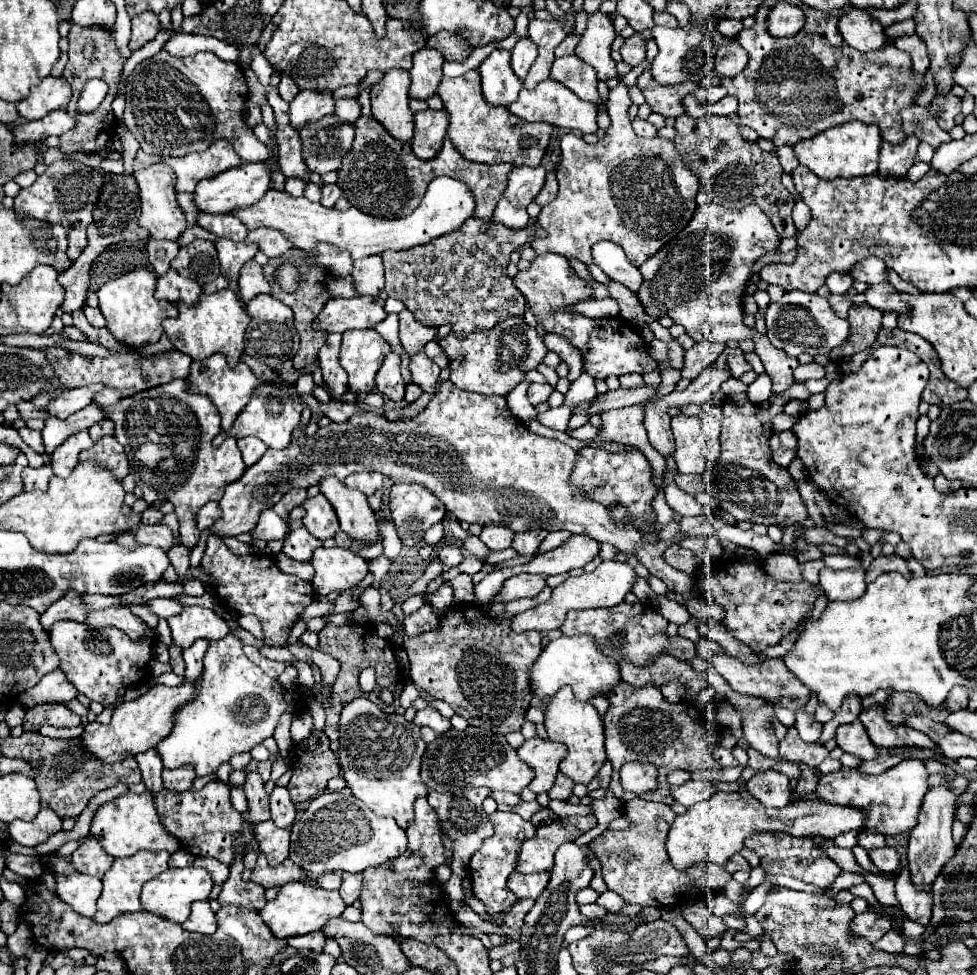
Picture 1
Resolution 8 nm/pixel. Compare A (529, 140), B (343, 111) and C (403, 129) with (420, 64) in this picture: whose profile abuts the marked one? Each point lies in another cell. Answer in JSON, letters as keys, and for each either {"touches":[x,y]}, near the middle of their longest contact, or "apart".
{"A":{"touches":[438,84]},"B":"apart","C":{"touches":[410,83]}}

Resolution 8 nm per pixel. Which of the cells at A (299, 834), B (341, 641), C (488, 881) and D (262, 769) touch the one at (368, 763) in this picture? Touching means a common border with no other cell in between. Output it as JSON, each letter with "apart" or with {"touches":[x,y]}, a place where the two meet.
{"A":{"touches":[377,814]},"B":{"touches":[352,700]},"C":"apart","D":"apart"}

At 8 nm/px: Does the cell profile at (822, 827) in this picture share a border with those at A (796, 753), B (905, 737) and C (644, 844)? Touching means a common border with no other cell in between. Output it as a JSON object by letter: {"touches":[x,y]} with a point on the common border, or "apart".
{"A":"apart","B":"apart","C":{"touches":[668,854]}}

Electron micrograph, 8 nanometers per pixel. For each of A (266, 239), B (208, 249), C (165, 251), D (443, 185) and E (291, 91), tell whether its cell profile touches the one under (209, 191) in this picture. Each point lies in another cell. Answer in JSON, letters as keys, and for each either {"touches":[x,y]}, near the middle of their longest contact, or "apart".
{"A":"apart","B":"apart","C":"apart","D":{"touches":[251,203]},"E":"apart"}

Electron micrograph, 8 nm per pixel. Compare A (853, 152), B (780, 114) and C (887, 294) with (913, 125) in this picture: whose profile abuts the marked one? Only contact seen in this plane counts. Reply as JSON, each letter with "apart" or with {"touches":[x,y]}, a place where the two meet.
{"A":"apart","B":{"touches":[900,119]},"C":"apart"}

